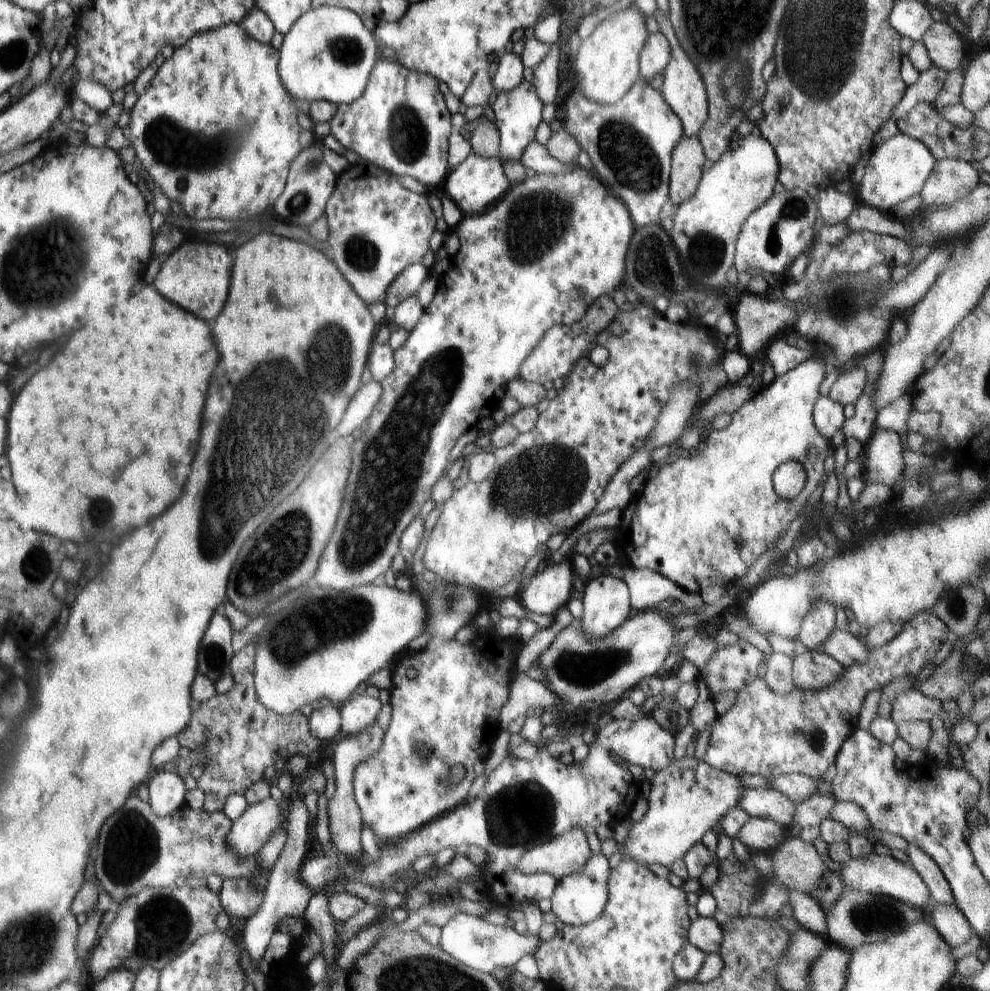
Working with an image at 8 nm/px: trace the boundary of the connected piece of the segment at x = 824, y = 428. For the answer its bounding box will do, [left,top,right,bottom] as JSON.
[814,395,846,442]

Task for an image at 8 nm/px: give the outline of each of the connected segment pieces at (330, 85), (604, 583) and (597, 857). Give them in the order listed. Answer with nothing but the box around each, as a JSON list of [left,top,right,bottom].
[[278,6,380,104],[577,570,630,640],[551,853,610,927]]

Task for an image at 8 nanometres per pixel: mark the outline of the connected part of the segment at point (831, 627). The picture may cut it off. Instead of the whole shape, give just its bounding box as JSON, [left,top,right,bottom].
[798,600,836,651]

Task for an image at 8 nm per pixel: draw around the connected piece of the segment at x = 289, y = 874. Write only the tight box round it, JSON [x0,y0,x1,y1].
[241,799,314,969]

